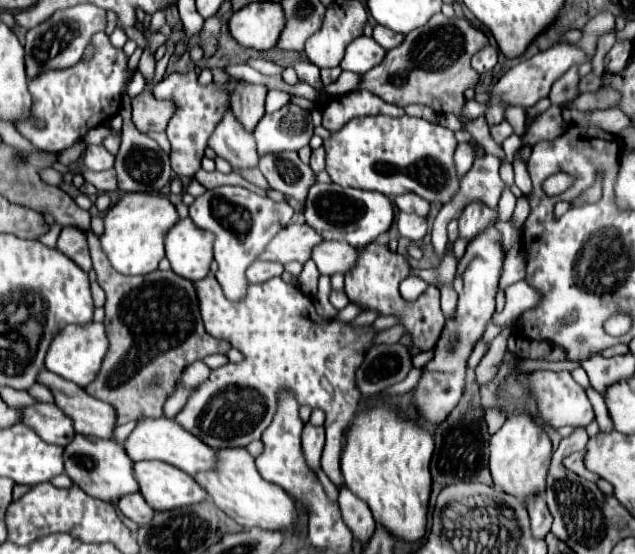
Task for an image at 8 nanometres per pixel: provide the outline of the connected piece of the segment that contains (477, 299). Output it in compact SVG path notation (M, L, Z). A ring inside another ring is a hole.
M492 221L476 239L472 239L464 257L458 263L458 275L454 279L454 289L460 295L458 307L456 307L458 317L456 321L446 321L442 337L436 343L436 355L424 367L424 377L416 385L414 403L428 421L434 421L434 423L444 421L444 417L456 407L462 395L466 359L494 315L494 297L502 275L502 263L504 263L502 235L496 229L496 221Z

